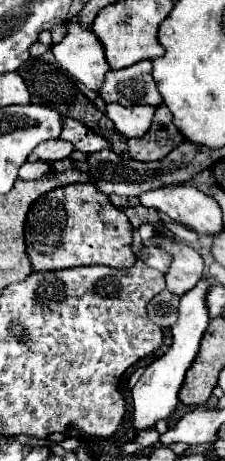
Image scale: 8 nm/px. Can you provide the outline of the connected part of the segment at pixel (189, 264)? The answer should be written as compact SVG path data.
M158 233L154 235L154 241L172 255L172 265L170 265L168 273L164 275L166 277L166 289L178 297L184 295L202 277L202 269L204 269L202 257L198 255L198 251L194 251L186 243L180 243L180 241L174 243L174 241L158 235Z

